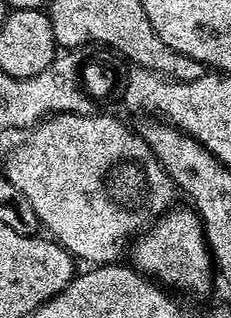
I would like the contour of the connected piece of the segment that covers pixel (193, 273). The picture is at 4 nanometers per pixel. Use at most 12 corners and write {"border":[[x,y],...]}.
{"border":[[195,209],[167,210],[131,265],[169,291],[204,294],[214,257]]}

